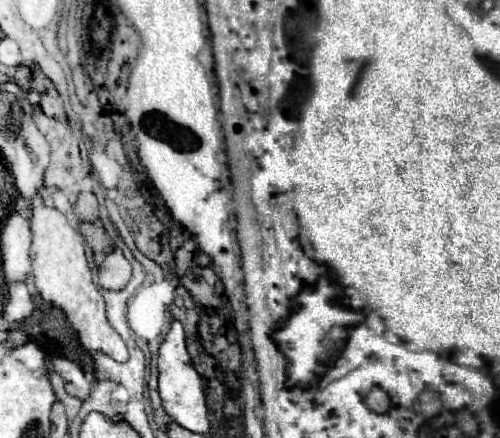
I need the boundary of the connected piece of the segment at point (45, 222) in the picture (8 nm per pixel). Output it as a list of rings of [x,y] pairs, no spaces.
[[[48,206],[34,208],[30,226],[32,226],[32,248],[30,248],[32,274],[40,296],[46,302],[52,302],[66,312],[68,322],[78,332],[78,338],[88,352],[94,352],[94,350],[104,352],[116,362],[126,362],[128,348],[122,336],[110,326],[106,318],[104,298],[102,298],[100,286],[92,282],[92,272],[88,268],[82,234],[68,224],[62,212]]]

